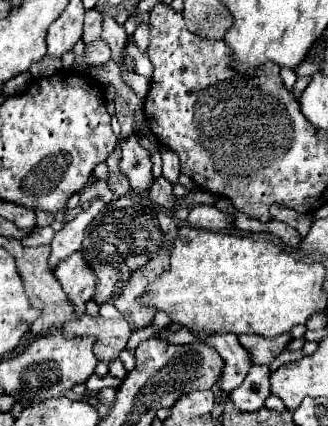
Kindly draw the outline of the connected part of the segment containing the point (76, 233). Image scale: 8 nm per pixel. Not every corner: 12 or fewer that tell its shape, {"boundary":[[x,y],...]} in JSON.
{"boundary":[[93,201],[55,233],[49,255],[51,269],[81,249],[87,225],[103,207]]}

